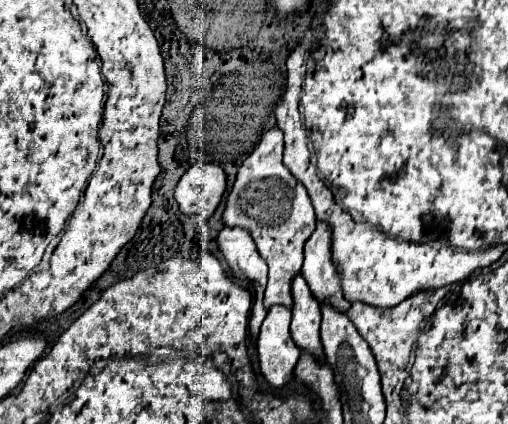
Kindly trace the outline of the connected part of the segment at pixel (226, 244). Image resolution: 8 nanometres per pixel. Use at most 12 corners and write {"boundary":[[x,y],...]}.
{"boundary":[[222,228],[216,244],[236,280],[254,286],[252,342],[266,318],[268,266],[242,228]]}

